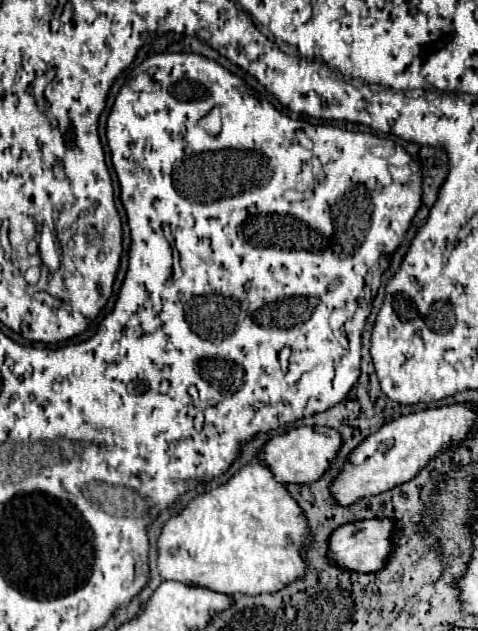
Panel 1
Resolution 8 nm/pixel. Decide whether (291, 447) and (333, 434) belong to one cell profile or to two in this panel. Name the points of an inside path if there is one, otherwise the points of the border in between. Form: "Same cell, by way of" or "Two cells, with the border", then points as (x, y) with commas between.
Same cell, by way of (330, 445)

